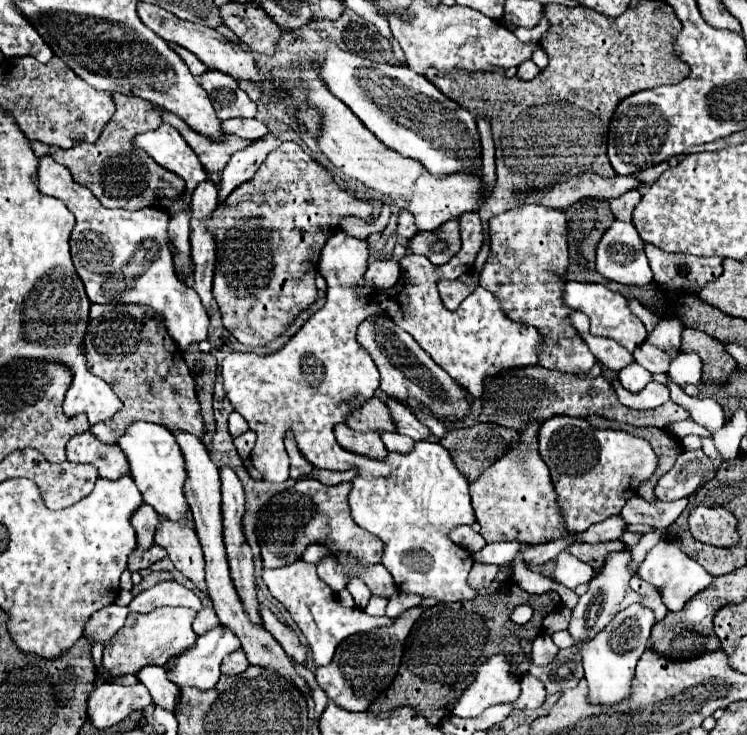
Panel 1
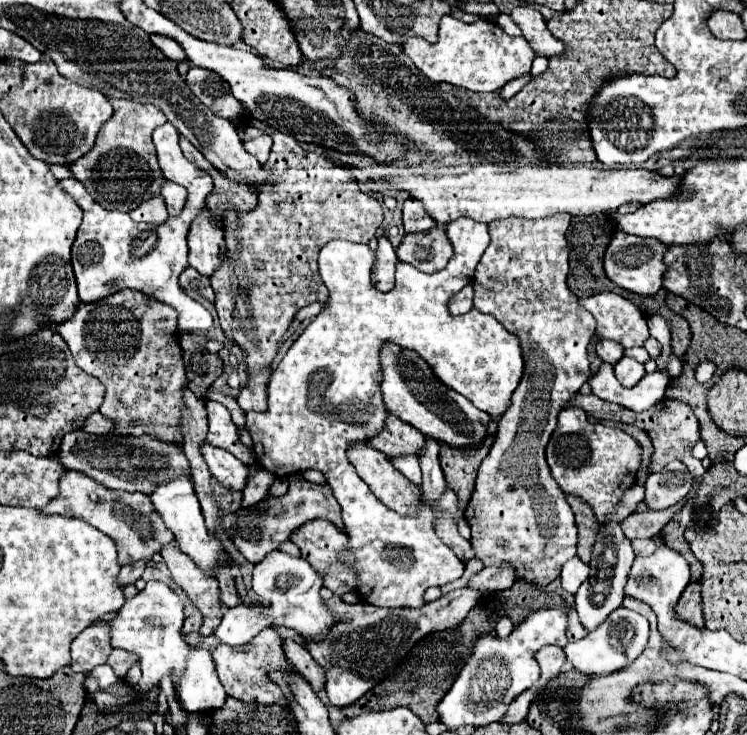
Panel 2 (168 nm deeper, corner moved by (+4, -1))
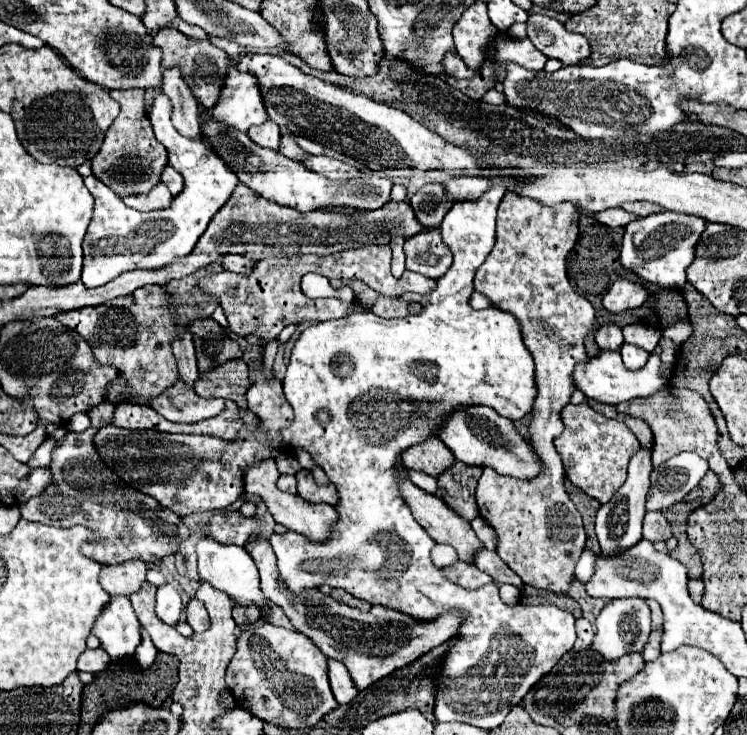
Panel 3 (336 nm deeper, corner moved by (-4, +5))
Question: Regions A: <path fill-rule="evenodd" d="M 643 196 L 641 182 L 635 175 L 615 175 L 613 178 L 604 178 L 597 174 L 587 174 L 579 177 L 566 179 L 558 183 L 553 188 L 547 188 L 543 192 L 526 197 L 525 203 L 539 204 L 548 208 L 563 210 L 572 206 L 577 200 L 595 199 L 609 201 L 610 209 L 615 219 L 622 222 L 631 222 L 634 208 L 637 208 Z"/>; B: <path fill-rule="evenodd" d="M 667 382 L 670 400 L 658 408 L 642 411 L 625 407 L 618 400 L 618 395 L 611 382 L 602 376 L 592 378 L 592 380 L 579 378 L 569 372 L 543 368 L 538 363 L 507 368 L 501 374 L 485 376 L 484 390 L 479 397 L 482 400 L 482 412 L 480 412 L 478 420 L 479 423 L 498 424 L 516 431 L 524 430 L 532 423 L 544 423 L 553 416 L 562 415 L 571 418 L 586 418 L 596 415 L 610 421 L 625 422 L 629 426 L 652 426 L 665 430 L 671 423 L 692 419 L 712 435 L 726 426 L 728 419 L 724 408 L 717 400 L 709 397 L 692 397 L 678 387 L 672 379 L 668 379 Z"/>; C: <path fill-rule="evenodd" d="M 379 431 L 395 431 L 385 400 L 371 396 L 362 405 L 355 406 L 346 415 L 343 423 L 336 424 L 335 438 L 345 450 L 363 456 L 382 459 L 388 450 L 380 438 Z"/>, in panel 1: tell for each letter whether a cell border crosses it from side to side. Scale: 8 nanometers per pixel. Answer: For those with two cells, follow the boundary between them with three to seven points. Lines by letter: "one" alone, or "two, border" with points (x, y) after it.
A: two, border (641, 189), (633, 188), (626, 190), (609, 201)
B: two, border (670, 400), (681, 405), (691, 418)
C: two, border (343, 423), (358, 431), (374, 430), (378, 433)

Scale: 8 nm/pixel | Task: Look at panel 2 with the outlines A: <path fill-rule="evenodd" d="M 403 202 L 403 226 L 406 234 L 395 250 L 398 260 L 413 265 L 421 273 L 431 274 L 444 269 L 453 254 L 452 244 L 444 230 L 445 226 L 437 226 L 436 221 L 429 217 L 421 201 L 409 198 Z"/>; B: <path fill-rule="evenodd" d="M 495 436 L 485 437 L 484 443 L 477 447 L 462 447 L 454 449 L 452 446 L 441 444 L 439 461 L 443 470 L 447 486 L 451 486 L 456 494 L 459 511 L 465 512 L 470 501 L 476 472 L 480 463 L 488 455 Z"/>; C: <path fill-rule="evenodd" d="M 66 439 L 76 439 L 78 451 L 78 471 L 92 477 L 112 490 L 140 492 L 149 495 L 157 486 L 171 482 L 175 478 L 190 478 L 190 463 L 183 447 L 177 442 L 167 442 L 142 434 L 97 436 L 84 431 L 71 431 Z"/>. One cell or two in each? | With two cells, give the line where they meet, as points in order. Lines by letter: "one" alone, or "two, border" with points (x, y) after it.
A: two, border (437, 226), (421, 230), (406, 233)
B: one
C: one

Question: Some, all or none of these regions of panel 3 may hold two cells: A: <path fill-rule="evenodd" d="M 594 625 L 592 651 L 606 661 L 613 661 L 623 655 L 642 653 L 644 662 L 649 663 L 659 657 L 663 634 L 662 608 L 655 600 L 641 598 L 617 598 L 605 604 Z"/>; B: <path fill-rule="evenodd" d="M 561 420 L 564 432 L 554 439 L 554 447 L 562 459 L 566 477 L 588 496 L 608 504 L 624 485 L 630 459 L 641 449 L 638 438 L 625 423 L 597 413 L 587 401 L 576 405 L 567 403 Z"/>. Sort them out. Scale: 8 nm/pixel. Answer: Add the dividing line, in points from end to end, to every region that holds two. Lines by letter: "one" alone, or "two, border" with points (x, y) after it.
A: two, border (646, 600), (645, 602), (650, 611), (650, 632), (642, 652)
B: one

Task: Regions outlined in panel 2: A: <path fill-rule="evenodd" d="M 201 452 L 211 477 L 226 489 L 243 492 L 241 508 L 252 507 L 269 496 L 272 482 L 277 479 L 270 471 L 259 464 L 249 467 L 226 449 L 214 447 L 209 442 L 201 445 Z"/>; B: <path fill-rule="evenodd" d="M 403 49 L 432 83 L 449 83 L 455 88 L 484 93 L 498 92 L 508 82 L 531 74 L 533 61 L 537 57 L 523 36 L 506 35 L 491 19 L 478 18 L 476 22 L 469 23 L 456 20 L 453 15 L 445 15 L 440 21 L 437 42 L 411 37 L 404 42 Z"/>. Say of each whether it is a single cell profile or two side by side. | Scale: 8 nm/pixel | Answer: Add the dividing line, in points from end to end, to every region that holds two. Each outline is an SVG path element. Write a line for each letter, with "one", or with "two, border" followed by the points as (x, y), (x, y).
A: two, border (259, 467), (254, 467), (250, 471), (243, 492)
B: one

